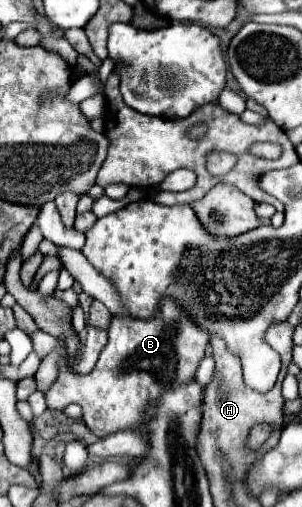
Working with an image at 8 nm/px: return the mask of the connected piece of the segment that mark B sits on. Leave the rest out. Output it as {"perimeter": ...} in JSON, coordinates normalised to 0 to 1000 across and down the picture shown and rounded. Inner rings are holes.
{"perimeter":[[[540,594],[526,617],[493,633],[374,625],[361,637],[361,677],[334,692],[308,732],[288,740],[255,740],[228,728],[222,700],[175,661],[116,653],[96,665],[129,708],[189,688],[202,692],[189,751],[149,775],[156,803],[209,807],[228,795],[268,799],[275,830],[321,862],[474,838],[487,830],[487,807],[513,799],[540,775],[646,748],[652,720],[666,716],[666,704],[679,704],[679,684],[692,677],[692,661],[652,649],[573,594]]]}

